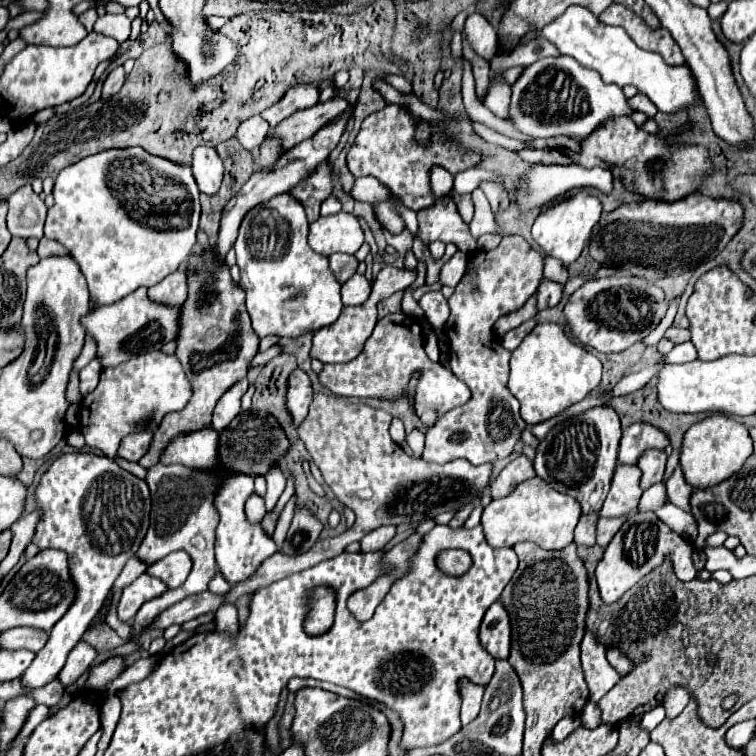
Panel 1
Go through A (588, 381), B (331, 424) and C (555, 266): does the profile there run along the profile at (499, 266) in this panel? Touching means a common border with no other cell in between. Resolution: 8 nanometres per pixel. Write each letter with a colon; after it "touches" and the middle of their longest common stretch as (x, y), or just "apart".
A: touches (511, 391)
B: touches (454, 460)
C: touches (543, 267)

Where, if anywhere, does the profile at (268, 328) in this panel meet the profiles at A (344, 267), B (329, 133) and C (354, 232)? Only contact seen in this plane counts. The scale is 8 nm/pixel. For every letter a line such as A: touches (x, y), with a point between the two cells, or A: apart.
A: touches (333, 272)
B: touches (251, 211)
C: touches (311, 246)

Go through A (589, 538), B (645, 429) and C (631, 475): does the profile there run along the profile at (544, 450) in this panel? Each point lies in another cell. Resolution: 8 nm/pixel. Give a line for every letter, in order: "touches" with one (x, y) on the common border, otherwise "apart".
A: touches (590, 513)
B: touches (618, 446)
C: touches (609, 487)

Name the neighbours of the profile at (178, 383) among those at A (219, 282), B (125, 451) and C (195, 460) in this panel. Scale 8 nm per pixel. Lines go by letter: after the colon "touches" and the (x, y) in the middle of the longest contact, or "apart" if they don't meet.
A: touches (191, 390)
B: touches (129, 434)
C: apart

